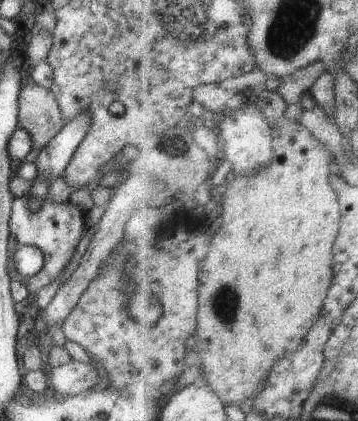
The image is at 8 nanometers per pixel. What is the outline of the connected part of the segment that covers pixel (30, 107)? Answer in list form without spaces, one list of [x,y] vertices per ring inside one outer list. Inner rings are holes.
[[[38,85],[19,90],[17,124],[29,134],[33,150],[39,151],[64,123],[52,91]]]

